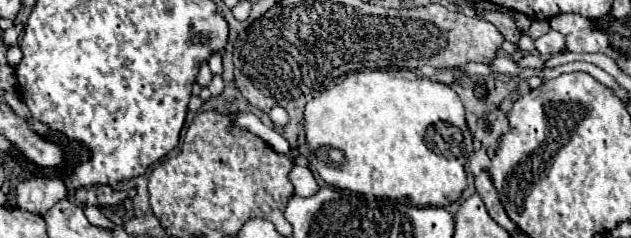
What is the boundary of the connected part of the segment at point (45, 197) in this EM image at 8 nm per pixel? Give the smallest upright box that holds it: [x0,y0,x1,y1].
[17,177,67,215]

